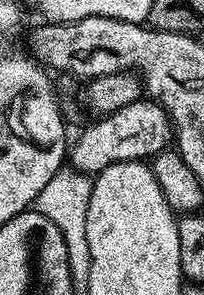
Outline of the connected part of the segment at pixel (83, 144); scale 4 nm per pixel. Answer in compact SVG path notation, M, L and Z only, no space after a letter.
M150 98L138 99L125 108L117 109L112 114L103 115L94 120L94 124L88 127L71 145L68 158L71 167L84 174L96 176L104 168L110 167L112 163L152 160L163 151L167 151L173 143L173 126L167 112L161 105Z

